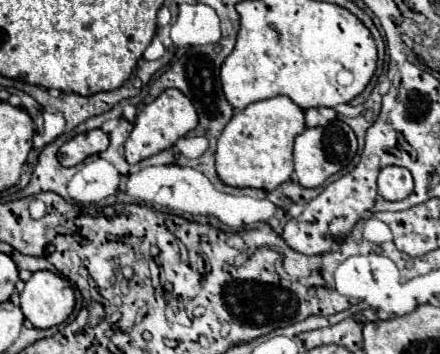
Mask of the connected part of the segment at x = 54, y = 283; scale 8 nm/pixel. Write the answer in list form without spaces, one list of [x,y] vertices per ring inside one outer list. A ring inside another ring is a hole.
[[[49,270],[33,272],[21,290],[21,310],[35,328],[51,328],[69,318],[75,308],[75,290],[69,280]]]

